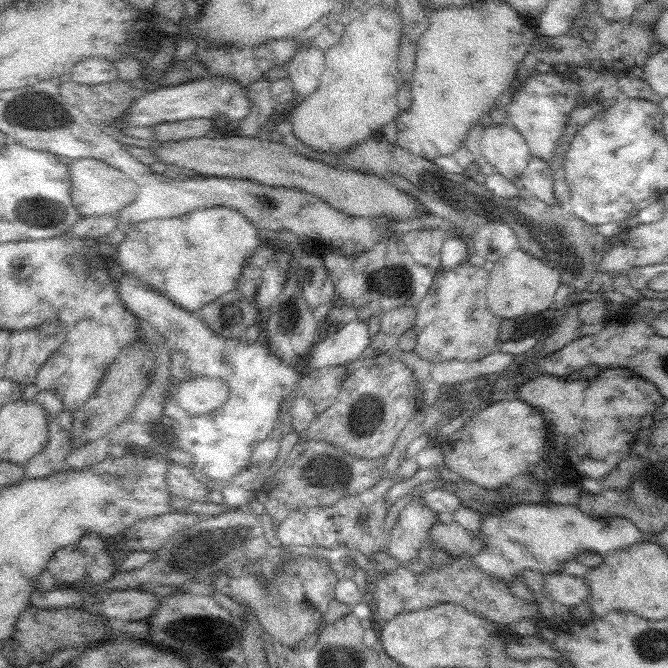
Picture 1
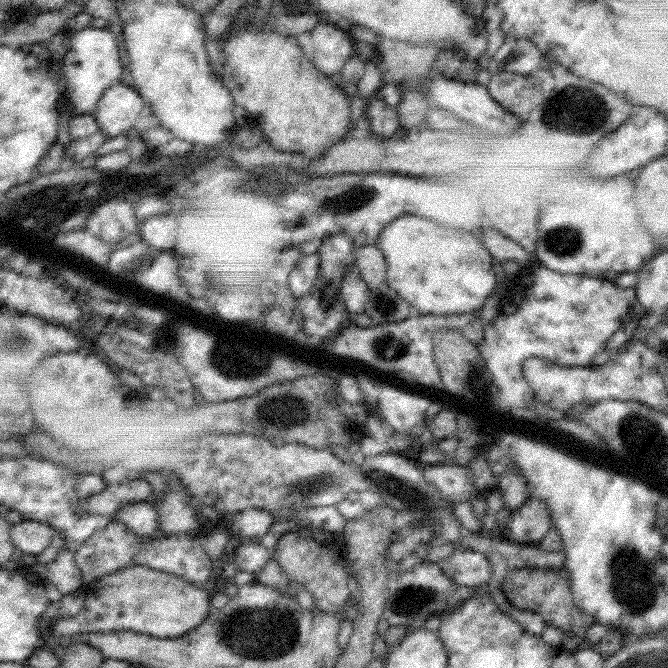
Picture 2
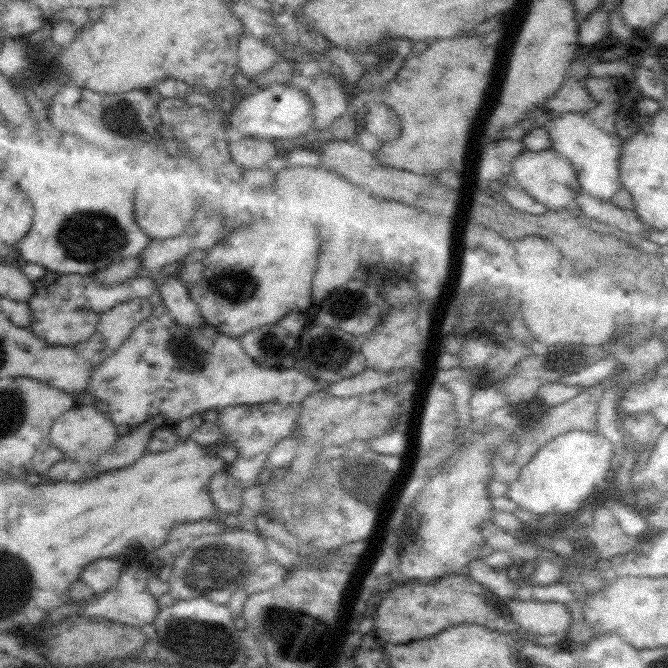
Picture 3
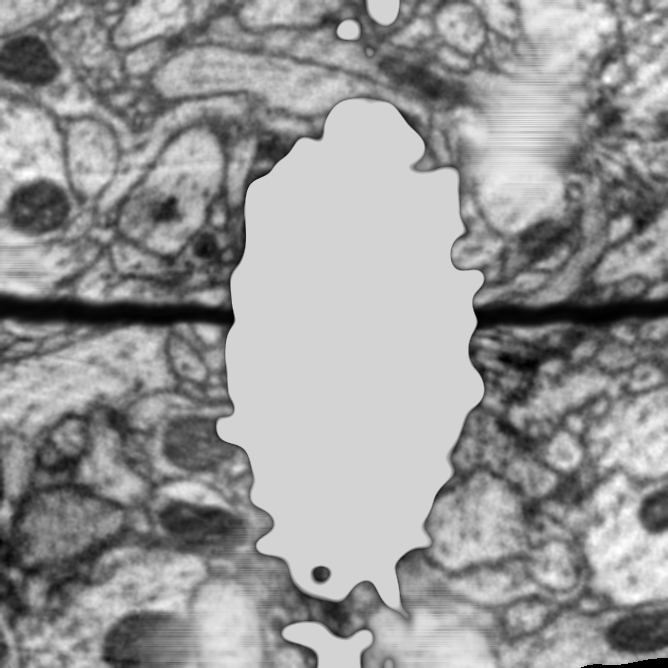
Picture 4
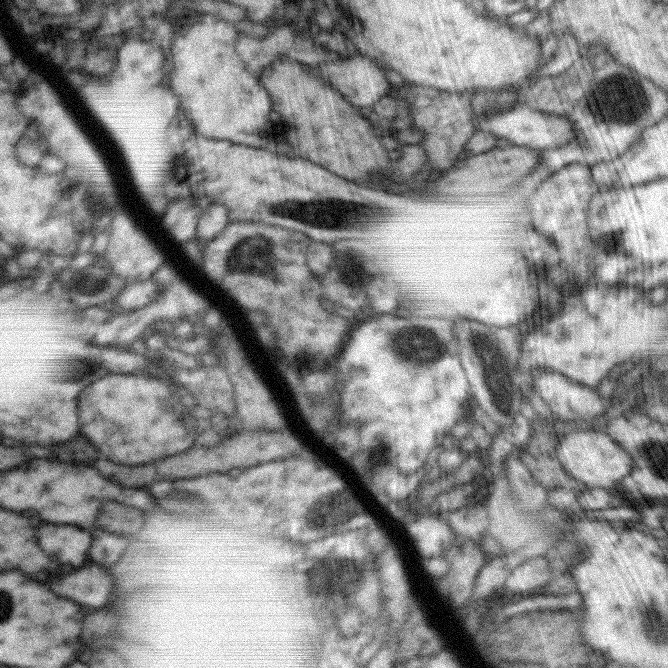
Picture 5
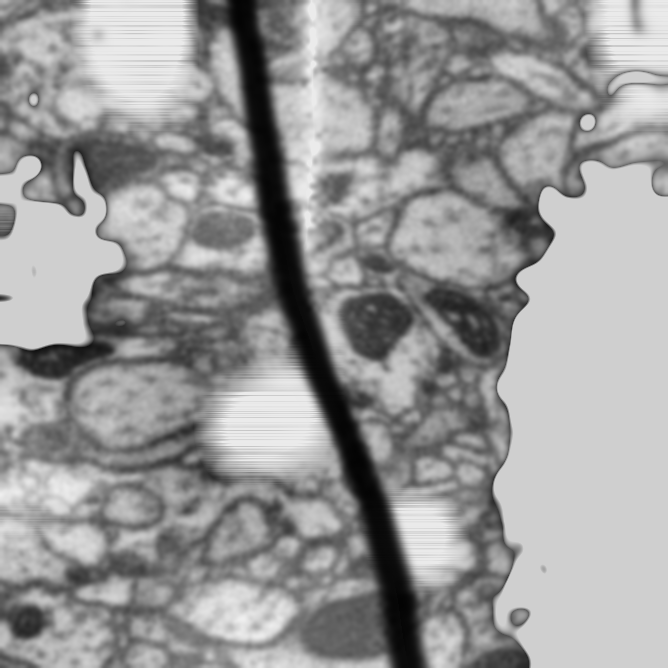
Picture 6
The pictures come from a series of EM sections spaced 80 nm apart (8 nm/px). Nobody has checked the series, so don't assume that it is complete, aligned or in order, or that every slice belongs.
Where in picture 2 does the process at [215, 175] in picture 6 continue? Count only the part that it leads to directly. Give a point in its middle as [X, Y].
[161, 232]

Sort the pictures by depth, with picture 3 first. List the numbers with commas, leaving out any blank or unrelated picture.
3, 4, 1, 2, 5, 6

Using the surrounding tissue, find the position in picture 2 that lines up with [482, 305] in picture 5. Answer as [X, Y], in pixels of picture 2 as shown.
[446, 299]

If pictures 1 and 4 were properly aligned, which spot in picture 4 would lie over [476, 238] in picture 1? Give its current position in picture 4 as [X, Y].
[442, 132]

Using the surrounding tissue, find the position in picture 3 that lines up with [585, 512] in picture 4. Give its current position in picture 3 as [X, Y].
[577, 661]

